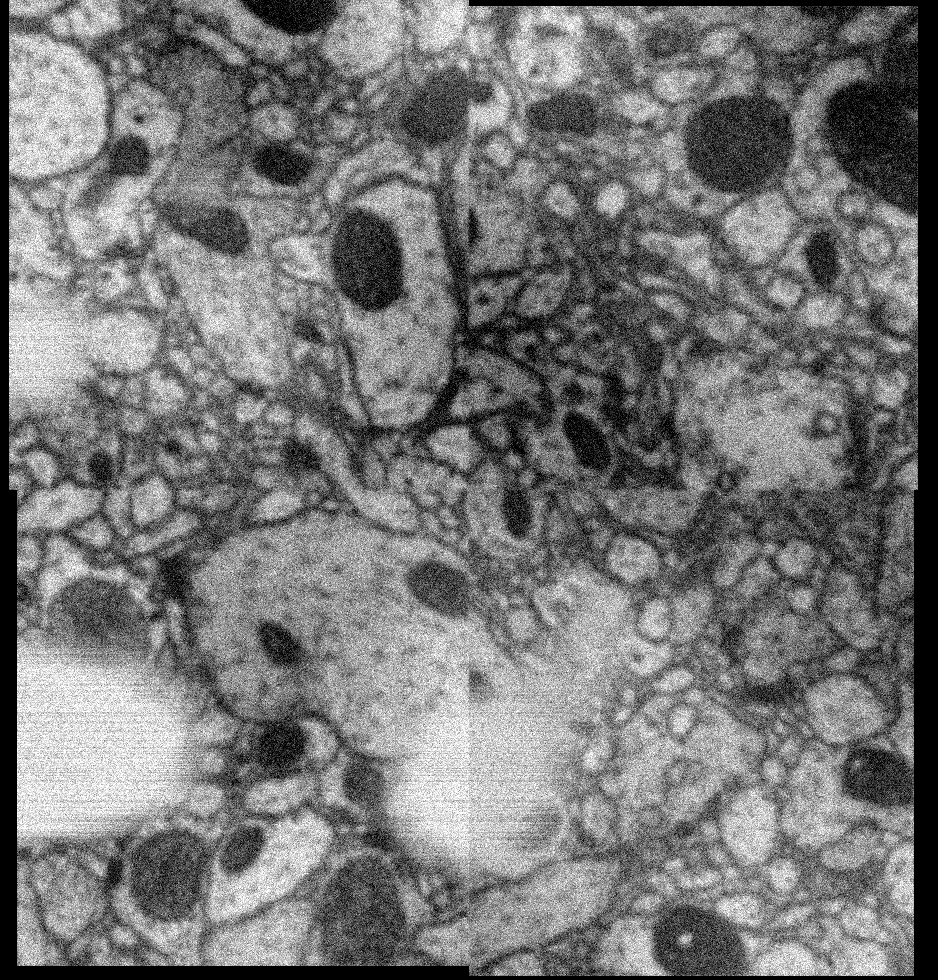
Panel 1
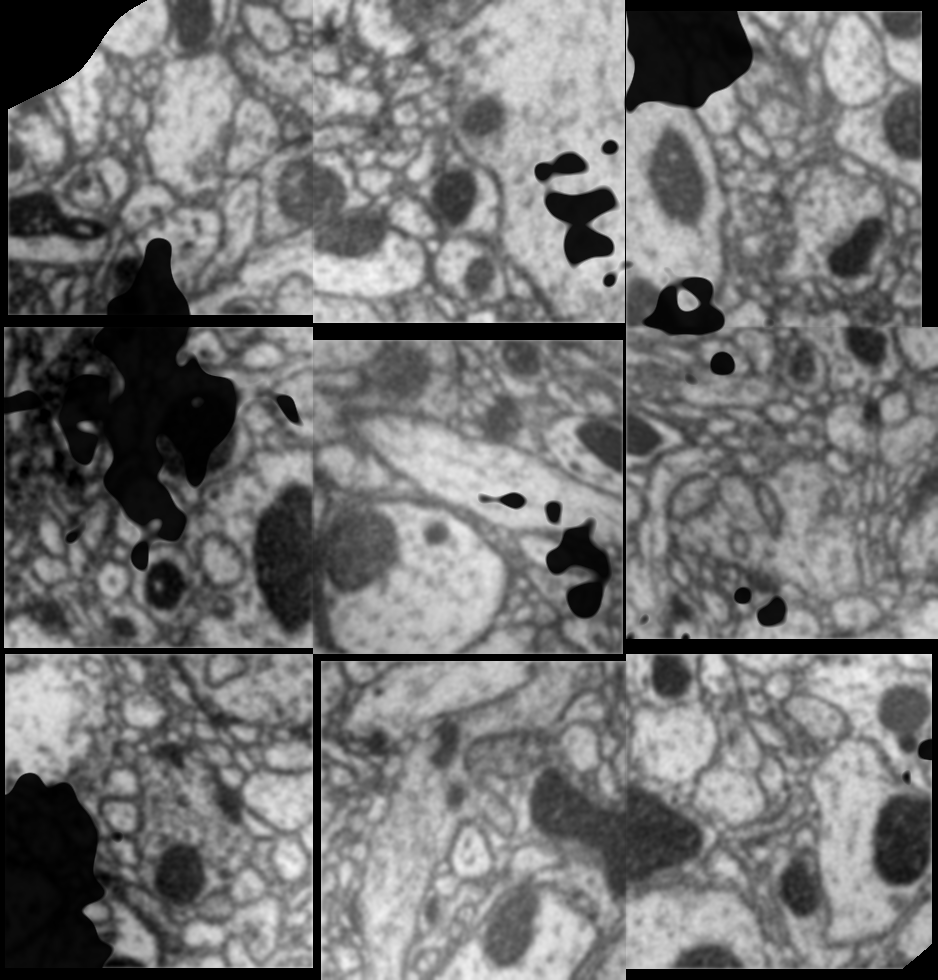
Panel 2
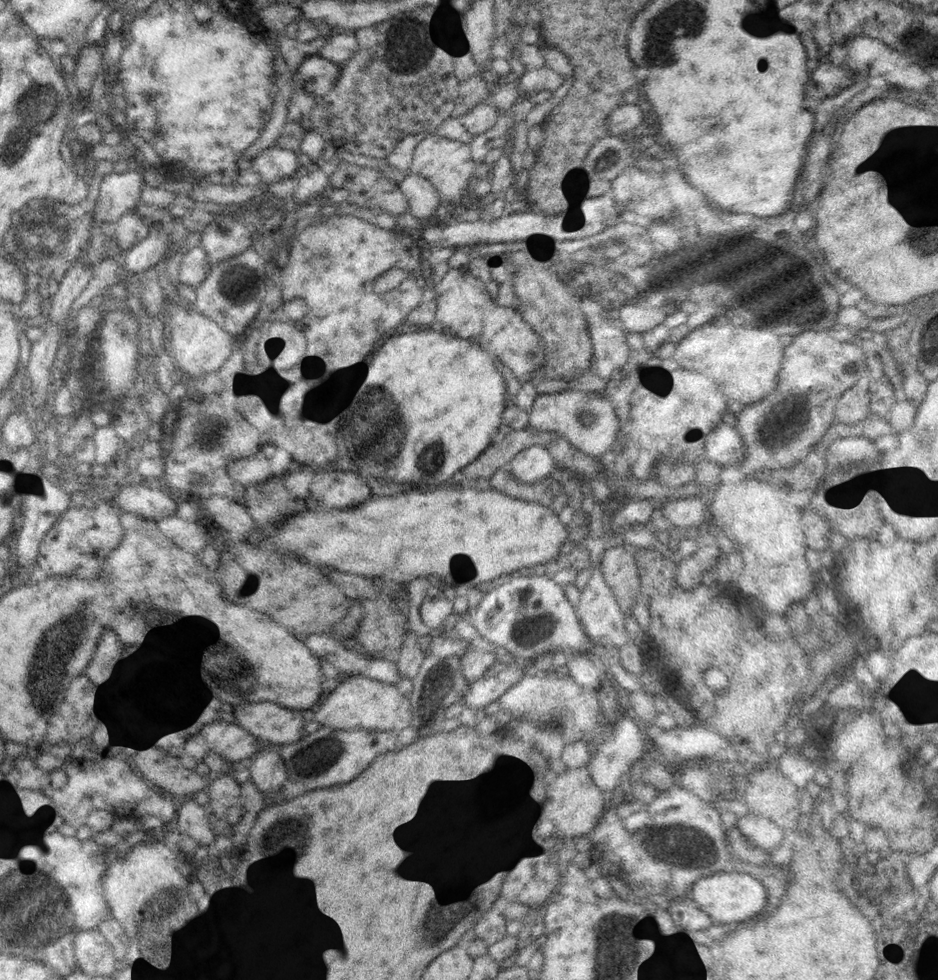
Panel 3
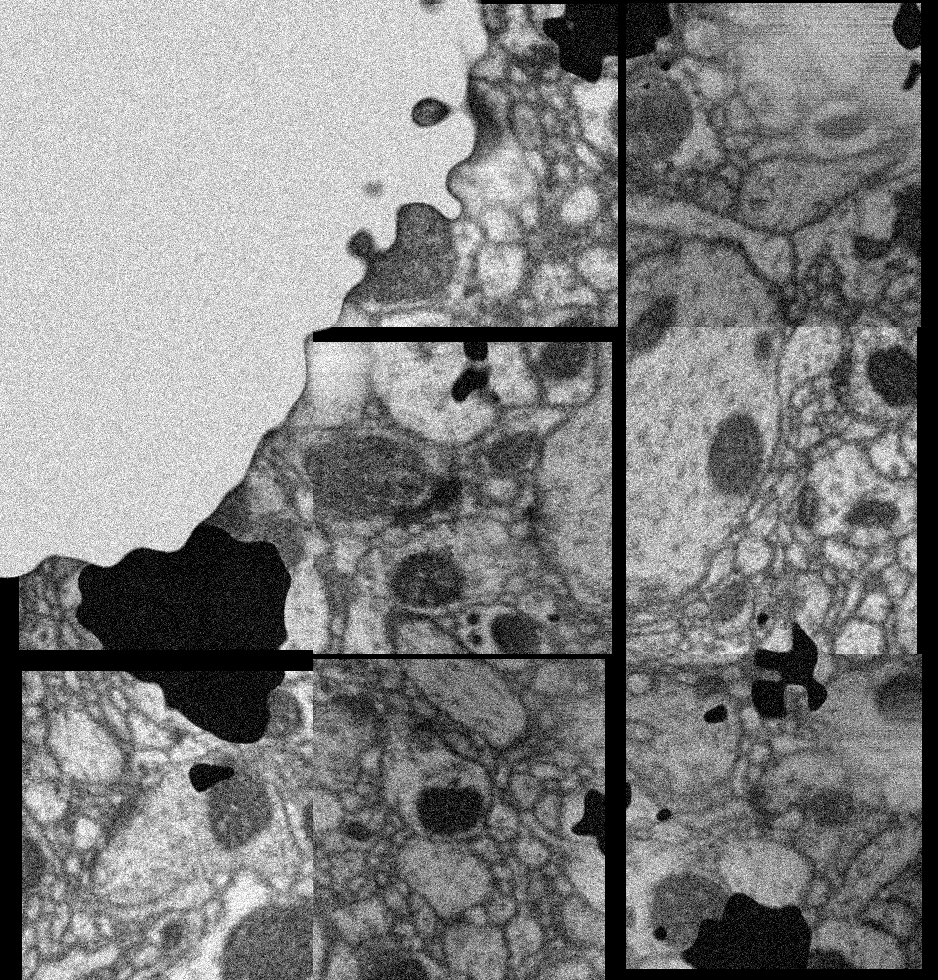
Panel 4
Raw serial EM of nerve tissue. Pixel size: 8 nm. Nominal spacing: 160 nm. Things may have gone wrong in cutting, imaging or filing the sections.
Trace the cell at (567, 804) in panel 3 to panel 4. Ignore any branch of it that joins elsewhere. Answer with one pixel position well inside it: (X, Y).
(754, 554)

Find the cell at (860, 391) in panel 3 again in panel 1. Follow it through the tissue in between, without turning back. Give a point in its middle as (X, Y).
(860, 922)

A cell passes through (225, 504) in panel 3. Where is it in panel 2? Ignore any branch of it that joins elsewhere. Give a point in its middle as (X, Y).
(255, 355)

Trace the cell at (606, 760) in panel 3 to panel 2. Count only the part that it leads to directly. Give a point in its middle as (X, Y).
(760, 345)

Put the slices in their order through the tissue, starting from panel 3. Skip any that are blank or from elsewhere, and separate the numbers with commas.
3, 2, 1, 4

